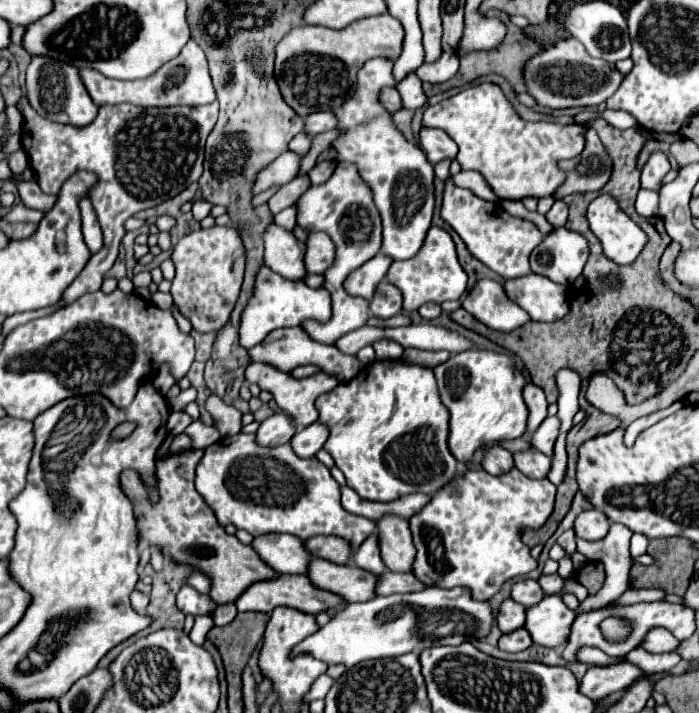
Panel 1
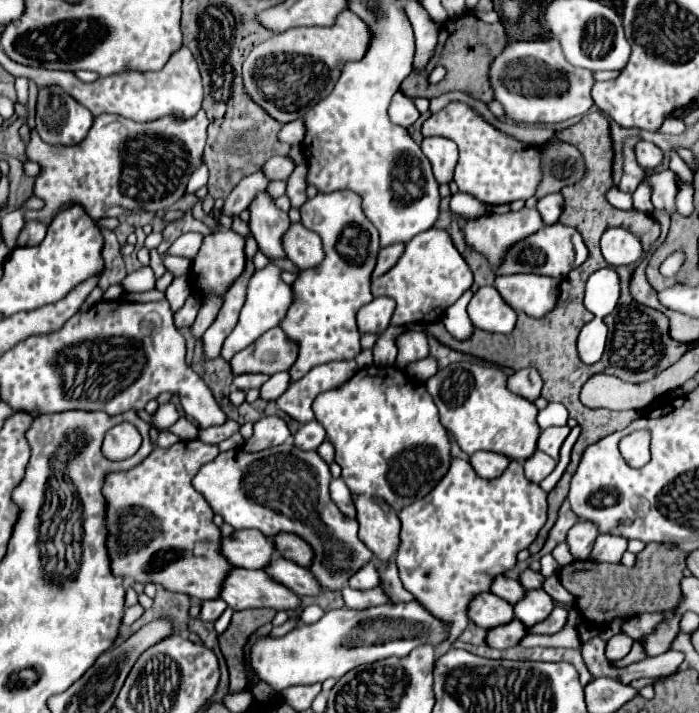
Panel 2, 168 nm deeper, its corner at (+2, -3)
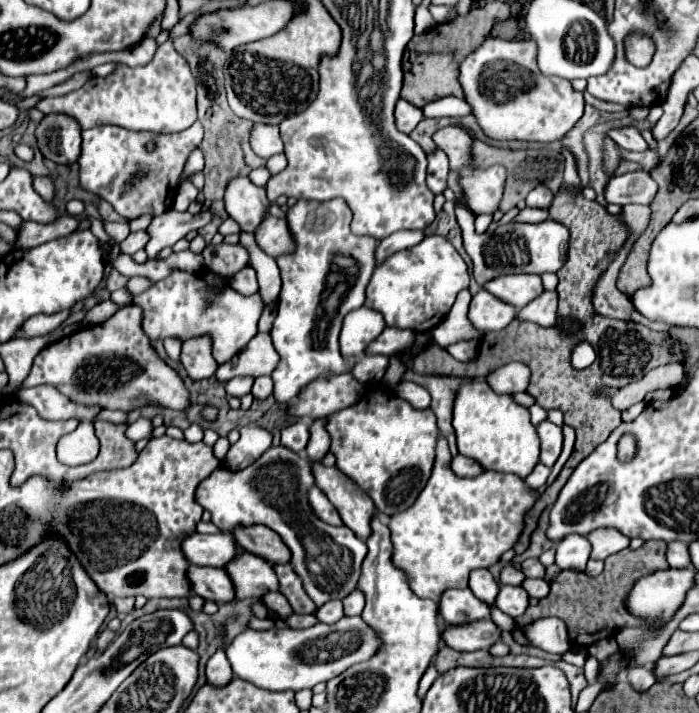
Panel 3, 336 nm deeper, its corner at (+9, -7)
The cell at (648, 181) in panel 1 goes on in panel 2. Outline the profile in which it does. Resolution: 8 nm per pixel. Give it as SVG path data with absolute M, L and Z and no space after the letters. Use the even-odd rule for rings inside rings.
M637 141L635 157L637 157L637 161L643 169L653 169L661 163L663 151L659 147L655 147L653 143L649 143L649 141Z

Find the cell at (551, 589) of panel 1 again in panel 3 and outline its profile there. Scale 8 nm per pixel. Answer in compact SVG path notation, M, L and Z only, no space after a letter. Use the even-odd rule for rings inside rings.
M506 565L506 567L502 569L502 573L500 573L500 583L502 583L502 585L514 585L514 587L520 587L524 579L526 579L524 573L518 571L518 569L512 567L512 565Z

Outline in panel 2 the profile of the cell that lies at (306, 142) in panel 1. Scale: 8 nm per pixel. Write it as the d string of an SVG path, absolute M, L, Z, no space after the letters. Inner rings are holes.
M271 157L263 167L261 167L261 171L265 173L265 177L269 179L269 181L285 181L289 175L291 175L291 171L295 169L295 165L293 165L293 161L289 159L289 157Z

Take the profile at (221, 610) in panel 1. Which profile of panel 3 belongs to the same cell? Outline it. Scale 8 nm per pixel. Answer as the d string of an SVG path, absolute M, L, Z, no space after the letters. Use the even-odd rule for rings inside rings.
M222 647L210 657L210 661L206 665L206 677L208 677L208 683L214 687L222 687L232 681L234 673L230 669L230 663L228 663Z

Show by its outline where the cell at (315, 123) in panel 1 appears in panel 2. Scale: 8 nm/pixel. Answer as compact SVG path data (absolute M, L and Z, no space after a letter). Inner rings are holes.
M291 121L291 123L285 123L279 131L279 141L283 143L289 143L289 145L299 145L301 143L301 137L305 135L303 131L303 121Z

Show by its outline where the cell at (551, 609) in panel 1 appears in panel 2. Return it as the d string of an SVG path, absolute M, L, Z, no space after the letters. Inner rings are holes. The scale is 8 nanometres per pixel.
M531 589L525 591L521 601L517 601L513 609L519 621L523 621L527 627L533 627L535 623L549 617L549 613L553 611L553 599L543 589Z

